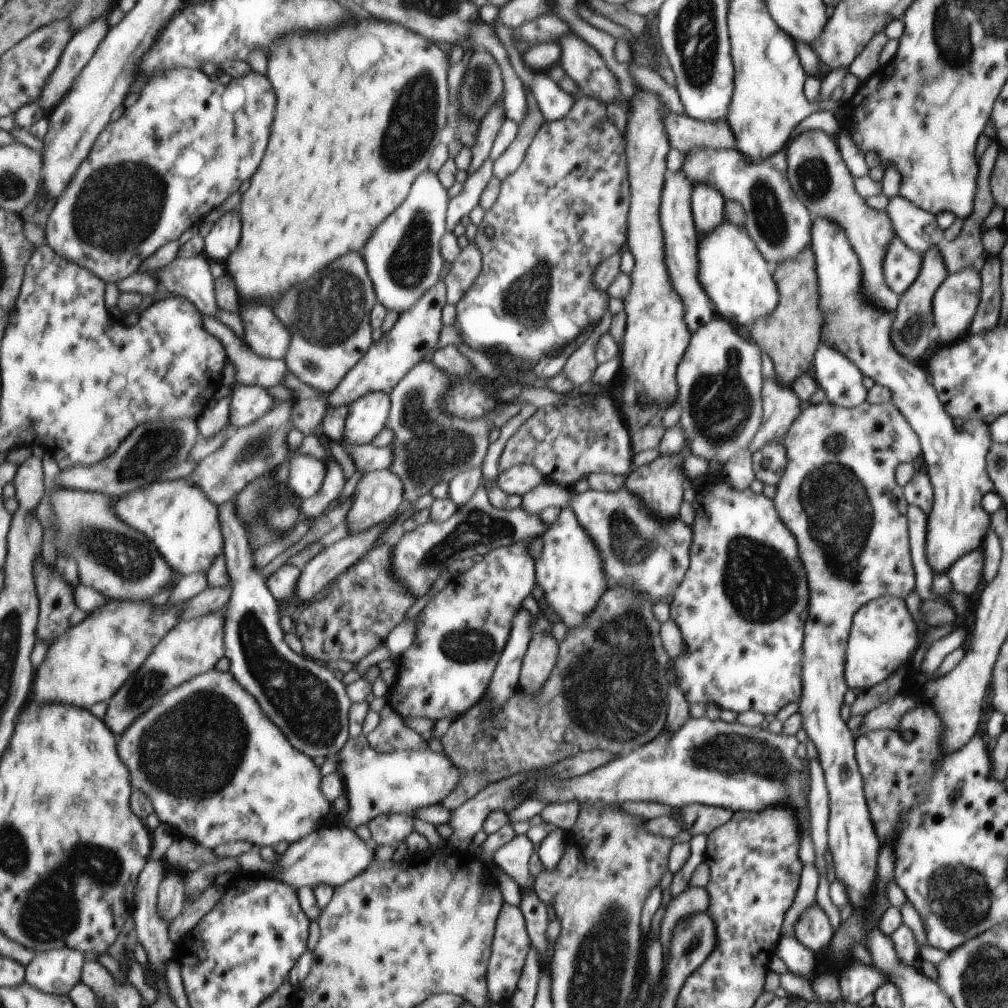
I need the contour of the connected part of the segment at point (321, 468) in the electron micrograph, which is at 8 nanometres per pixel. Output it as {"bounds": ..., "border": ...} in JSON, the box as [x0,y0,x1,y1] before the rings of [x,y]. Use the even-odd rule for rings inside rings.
{"bounds":[286,454,327,501],"border":[[[299,454],[290,463],[286,483],[289,488],[303,501],[317,496],[327,478],[327,464],[325,461]]]}

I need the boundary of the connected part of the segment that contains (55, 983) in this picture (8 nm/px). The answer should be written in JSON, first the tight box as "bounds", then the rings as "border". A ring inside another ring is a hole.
{"bounds":[26,947,85,994],"border":[[[71,947],[61,948],[61,950],[36,951],[31,964],[26,966],[26,982],[47,994],[70,994],[71,990],[82,981],[85,964],[83,952]]]}

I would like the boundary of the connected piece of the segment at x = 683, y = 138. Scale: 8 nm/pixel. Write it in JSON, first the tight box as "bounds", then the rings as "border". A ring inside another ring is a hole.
{"bounds":[663,112,735,152],"border":[[[665,112],[663,126],[670,139],[671,148],[689,152],[691,148],[713,148],[713,150],[735,150],[735,138],[725,119],[715,122],[693,120],[687,115]]]}

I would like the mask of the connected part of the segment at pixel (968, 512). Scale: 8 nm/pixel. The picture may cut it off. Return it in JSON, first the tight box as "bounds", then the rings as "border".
{"bounds":[810,218,993,574],"border":[[[814,218],[810,223],[811,252],[814,253],[814,264],[817,267],[817,281],[819,288],[823,288],[823,308],[827,308],[827,328],[823,328],[823,342],[835,340],[839,344],[839,352],[843,352],[847,360],[855,360],[855,368],[858,368],[863,376],[873,380],[874,384],[885,386],[891,392],[890,402],[899,409],[899,412],[906,417],[907,424],[918,434],[921,445],[922,463],[925,464],[925,473],[928,476],[932,488],[931,508],[925,520],[925,558],[931,568],[930,574],[945,574],[947,568],[961,556],[977,550],[981,546],[981,538],[987,534],[989,516],[981,508],[981,498],[985,492],[993,490],[990,477],[985,474],[983,456],[989,448],[989,424],[983,418],[975,418],[965,422],[965,426],[975,426],[975,444],[971,444],[971,432],[957,432],[951,418],[946,413],[945,406],[939,404],[941,400],[933,385],[929,381],[928,373],[917,368],[911,361],[907,362],[906,357],[899,356],[897,350],[891,348],[889,330],[891,330],[891,318],[894,320],[894,312],[883,312],[875,306],[871,308],[865,298],[861,298],[859,292],[863,292],[862,266],[858,262],[857,253],[854,251],[846,233],[829,218]]]}

